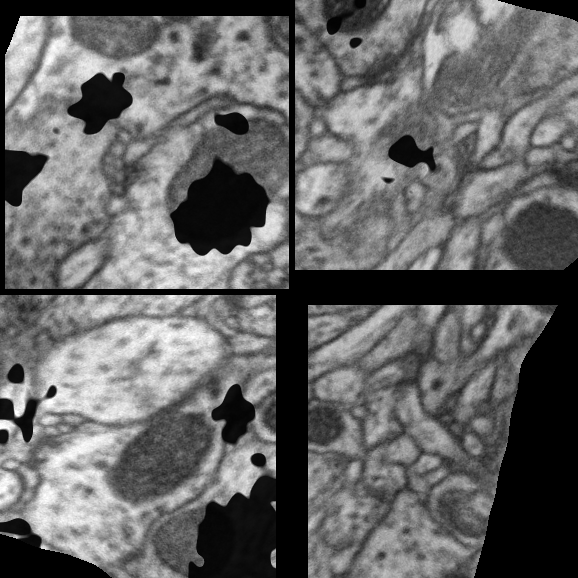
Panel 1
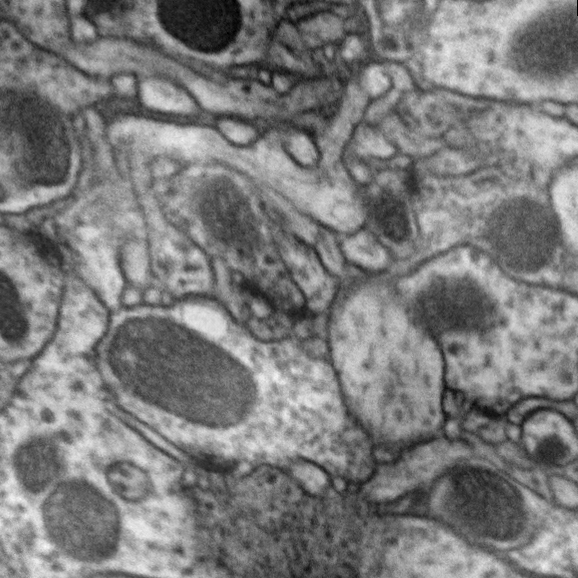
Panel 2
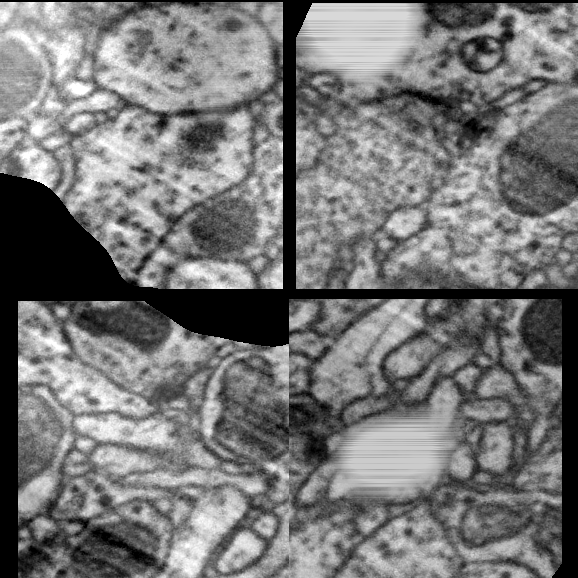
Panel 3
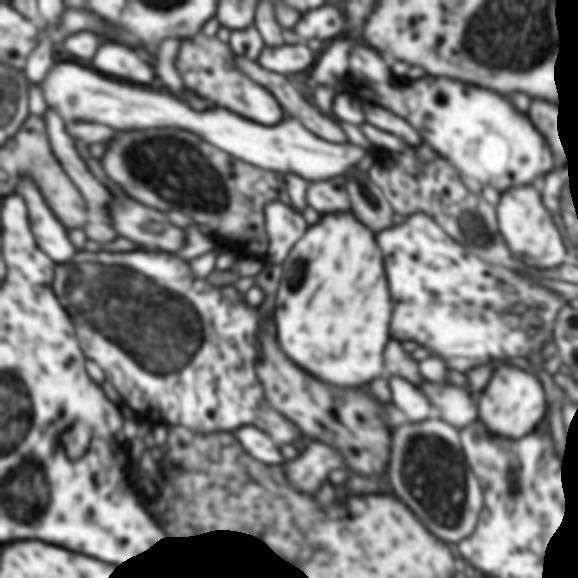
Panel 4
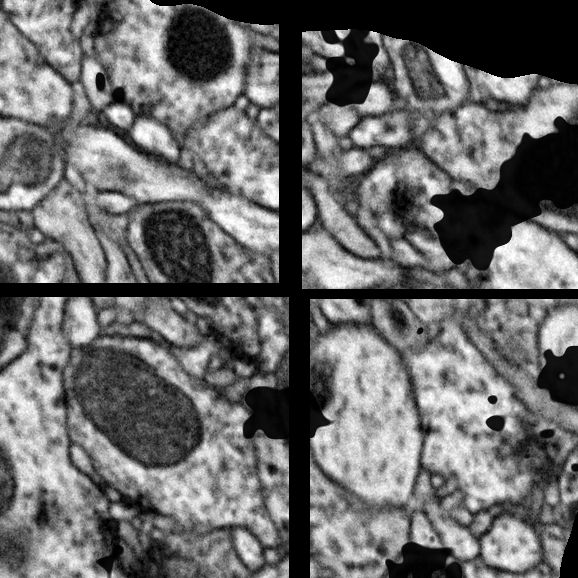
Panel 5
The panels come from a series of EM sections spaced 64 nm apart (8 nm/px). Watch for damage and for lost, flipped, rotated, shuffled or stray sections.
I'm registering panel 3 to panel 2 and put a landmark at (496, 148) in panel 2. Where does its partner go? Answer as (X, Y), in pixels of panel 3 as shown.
(301, 537)

